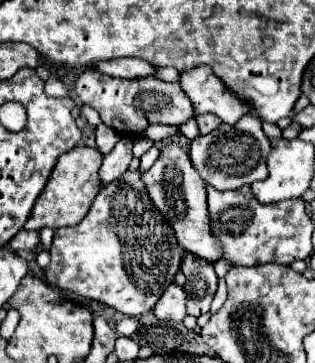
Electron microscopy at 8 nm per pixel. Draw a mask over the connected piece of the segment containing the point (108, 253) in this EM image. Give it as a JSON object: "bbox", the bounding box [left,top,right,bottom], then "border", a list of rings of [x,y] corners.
{"bbox":[45,171,183,317],"border":[[[129,171],[121,179],[117,179],[117,183],[103,187],[81,223],[55,231],[49,253],[51,263],[45,269],[45,275],[53,287],[95,299],[99,303],[115,307],[119,313],[129,317],[137,317],[153,309],[163,291],[173,283],[173,277],[179,271],[183,259],[183,249],[177,243],[173,229],[153,207],[137,171]]]}

